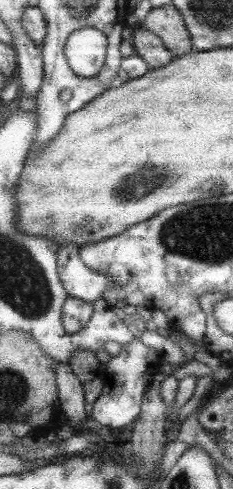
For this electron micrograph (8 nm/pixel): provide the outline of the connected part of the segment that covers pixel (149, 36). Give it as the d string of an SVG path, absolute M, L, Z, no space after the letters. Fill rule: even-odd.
M140 25L133 28L133 33L131 41L136 48L136 54L144 58L151 68L164 67L176 58L157 33Z

